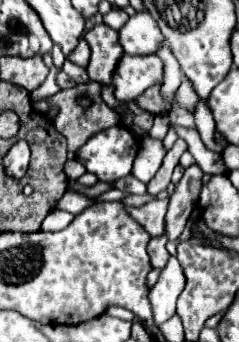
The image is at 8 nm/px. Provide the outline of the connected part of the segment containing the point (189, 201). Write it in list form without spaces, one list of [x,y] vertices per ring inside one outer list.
[[[198,164],[190,166],[180,184],[176,186],[174,194],[170,196],[170,206],[168,206],[168,214],[166,214],[166,236],[168,240],[174,240],[182,234],[182,230],[188,224],[188,216],[194,208],[194,202],[198,200],[200,188],[202,188],[202,170]]]

